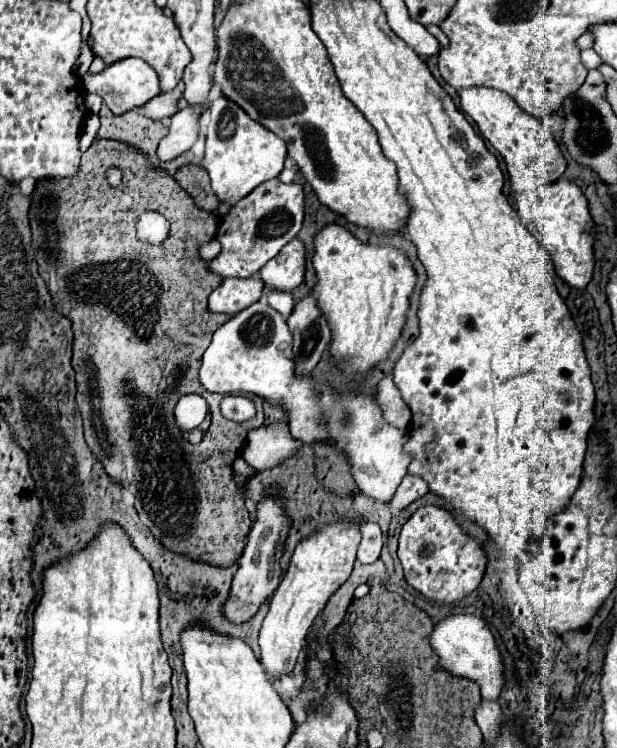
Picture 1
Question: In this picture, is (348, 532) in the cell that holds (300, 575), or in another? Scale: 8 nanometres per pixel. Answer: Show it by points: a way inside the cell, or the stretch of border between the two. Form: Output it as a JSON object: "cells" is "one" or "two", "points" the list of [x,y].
{"cells":"one","points":[[322,574]]}

